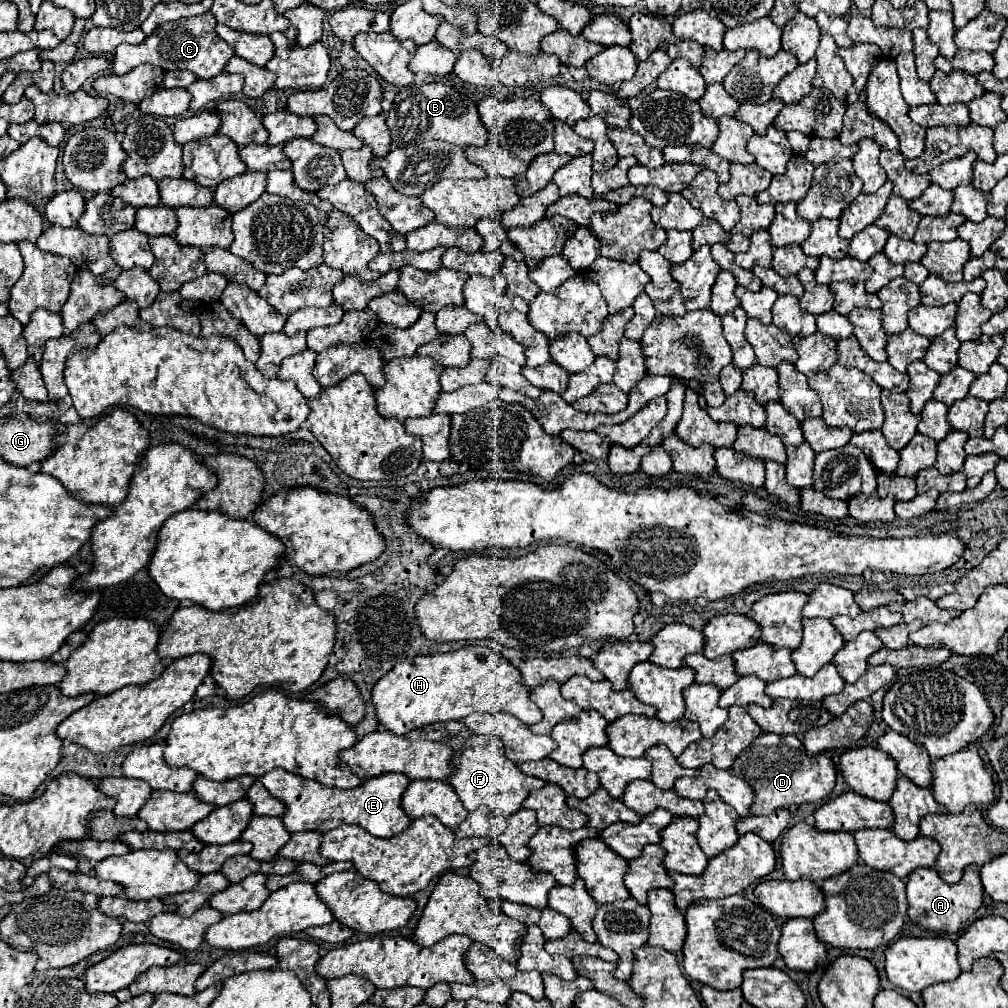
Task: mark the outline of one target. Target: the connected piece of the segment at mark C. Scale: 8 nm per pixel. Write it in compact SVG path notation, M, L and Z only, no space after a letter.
M211 12L181 18L177 22L165 22L155 28L151 36L143 40L143 44L131 46L131 44L119 44L113 54L113 72L115 74L127 74L139 64L153 64L161 70L191 70L197 74L197 78L213 78L223 72L227 60L235 54L233 48L217 36L215 32L215 16Z

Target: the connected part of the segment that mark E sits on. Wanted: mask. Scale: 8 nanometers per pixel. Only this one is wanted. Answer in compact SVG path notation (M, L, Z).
M271 770L261 778L267 792L281 800L285 804L285 814L281 816L283 826L287 832L329 832L341 824L357 824L363 830L367 830L371 836L377 838L391 838L399 832L403 832L411 820L401 808L401 796L405 788L409 786L407 776L403 774L383 774L371 780L365 780L355 790L337 790L323 784L317 784L315 780L307 780L299 774L291 774L287 770Z

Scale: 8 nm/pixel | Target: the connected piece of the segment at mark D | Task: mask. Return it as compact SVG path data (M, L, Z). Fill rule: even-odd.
M761 734L751 746L747 746L735 758L731 766L733 774L743 778L755 792L751 814L771 814L777 808L789 808L793 804L819 802L829 796L835 786L835 766L827 754L809 756L797 736Z

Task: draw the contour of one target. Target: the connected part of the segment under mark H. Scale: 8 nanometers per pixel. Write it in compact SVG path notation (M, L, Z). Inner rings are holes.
M465 646L455 652L447 654L433 654L433 656L415 656L413 660L405 660L391 668L371 690L371 700L375 704L375 714L379 724L393 732L393 734L407 734L415 728L423 728L435 722L447 720L463 720L471 712L507 712L521 720L523 724L531 726L541 720L539 708L531 702L529 690L521 684L521 672L503 660L499 654L491 652L485 646Z

